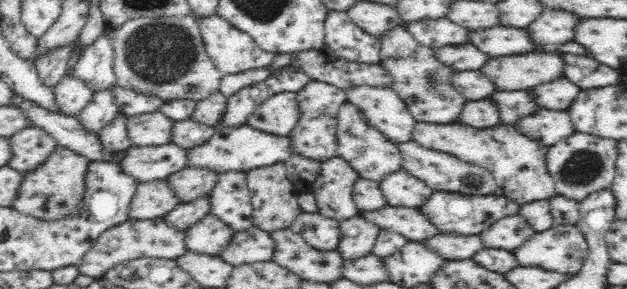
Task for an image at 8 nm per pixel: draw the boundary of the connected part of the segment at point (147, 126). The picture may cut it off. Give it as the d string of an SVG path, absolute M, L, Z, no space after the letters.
M161 111L127 115L127 135L134 146L164 146L171 143L174 121Z

